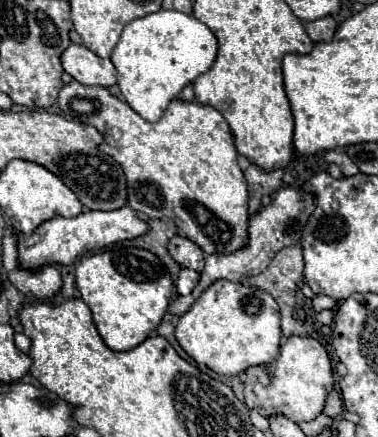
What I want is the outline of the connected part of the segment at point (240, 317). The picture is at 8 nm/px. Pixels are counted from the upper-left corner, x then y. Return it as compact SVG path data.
M217 280L179 318L175 338L197 364L207 366L221 376L235 376L249 366L277 358L281 340L279 306L263 290L247 288L229 280Z

